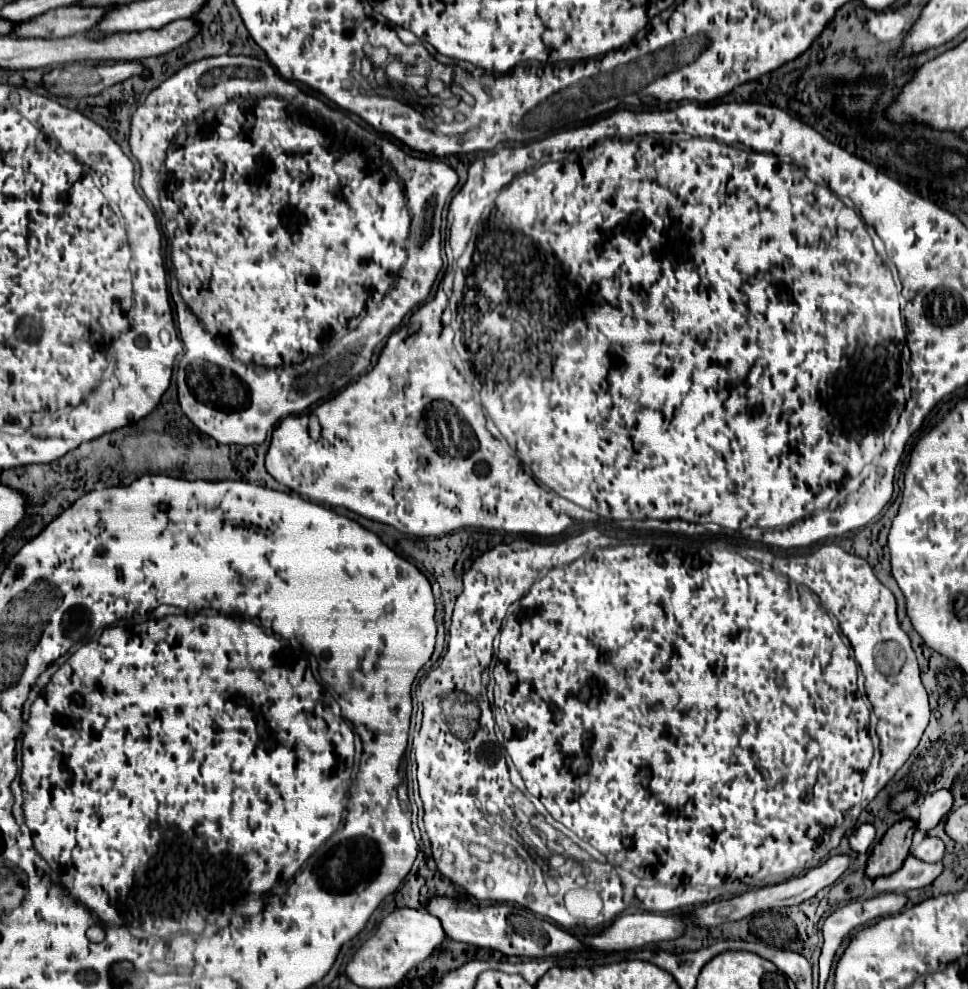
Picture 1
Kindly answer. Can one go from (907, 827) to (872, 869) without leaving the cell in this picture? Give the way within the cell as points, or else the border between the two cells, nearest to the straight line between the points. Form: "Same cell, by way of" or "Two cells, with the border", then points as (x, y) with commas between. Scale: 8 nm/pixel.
Same cell, by way of (892, 849)

